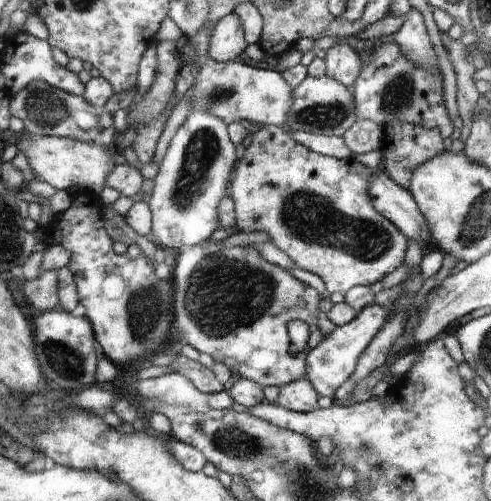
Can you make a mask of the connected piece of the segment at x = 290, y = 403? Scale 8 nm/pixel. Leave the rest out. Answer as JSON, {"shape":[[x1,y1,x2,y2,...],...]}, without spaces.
{"shape":[[302,378,281,387,276,404,287,410,303,414,314,411,318,407,319,398,313,385,306,378]]}

